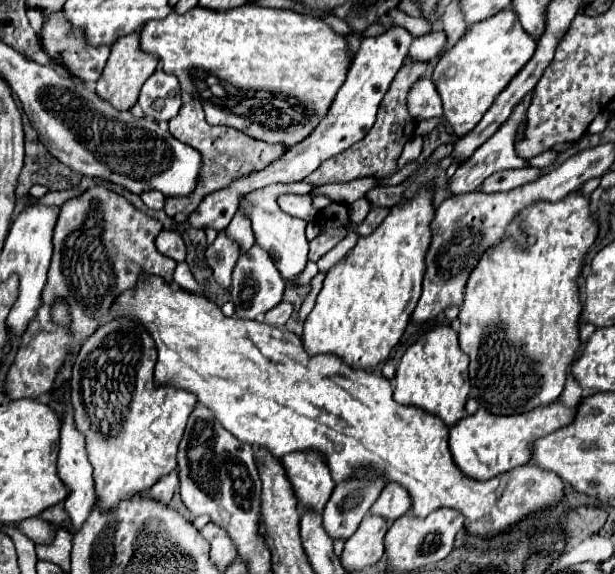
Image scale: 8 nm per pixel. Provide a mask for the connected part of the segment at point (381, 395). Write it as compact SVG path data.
M155 275L143 277L135 291L125 291L111 307L111 317L115 315L131 315L139 319L155 339L159 351L155 383L177 385L195 393L199 403L211 407L217 421L241 443L267 447L275 457L303 449L319 451L325 455L335 483L349 477L365 477L367 473L383 473L385 481L397 481L409 491L413 501L411 513L417 517L425 517L439 507L451 507L465 515L469 533L487 537L513 525L527 513L555 505L563 497L563 481L553 471L541 469L533 463L515 467L489 481L465 477L465 473L455 467L447 445L449 429L439 417L429 415L419 407L397 403L393 399L391 381L377 371L353 369L337 355L309 355L301 337L285 327L279 329L259 321L225 317L221 307L207 297L183 289L175 291L171 283L165 283Z

